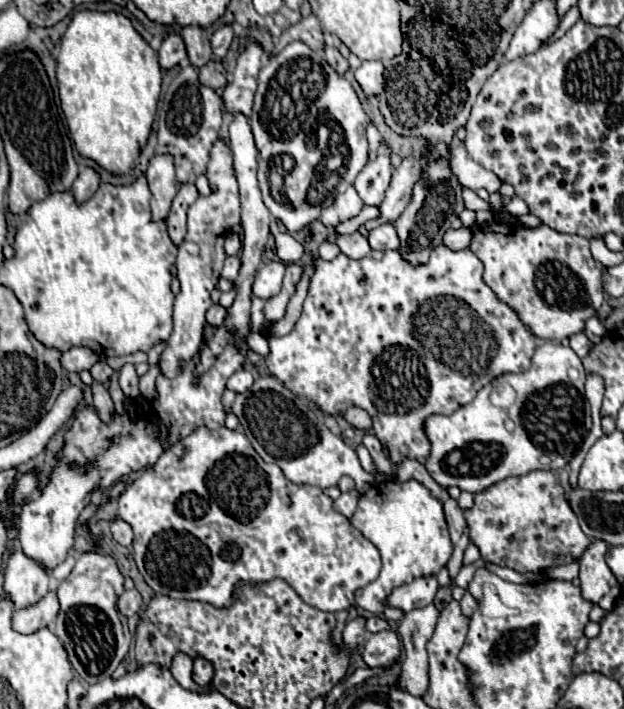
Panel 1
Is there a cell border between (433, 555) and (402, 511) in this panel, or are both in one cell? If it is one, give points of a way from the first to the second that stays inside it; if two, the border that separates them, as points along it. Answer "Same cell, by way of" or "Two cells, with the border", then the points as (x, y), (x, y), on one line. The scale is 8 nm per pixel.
Same cell, by way of (417, 553)

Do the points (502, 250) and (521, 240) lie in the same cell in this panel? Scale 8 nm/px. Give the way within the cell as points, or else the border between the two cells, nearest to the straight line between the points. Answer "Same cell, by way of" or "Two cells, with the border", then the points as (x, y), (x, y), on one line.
Same cell, by way of (513, 251)

